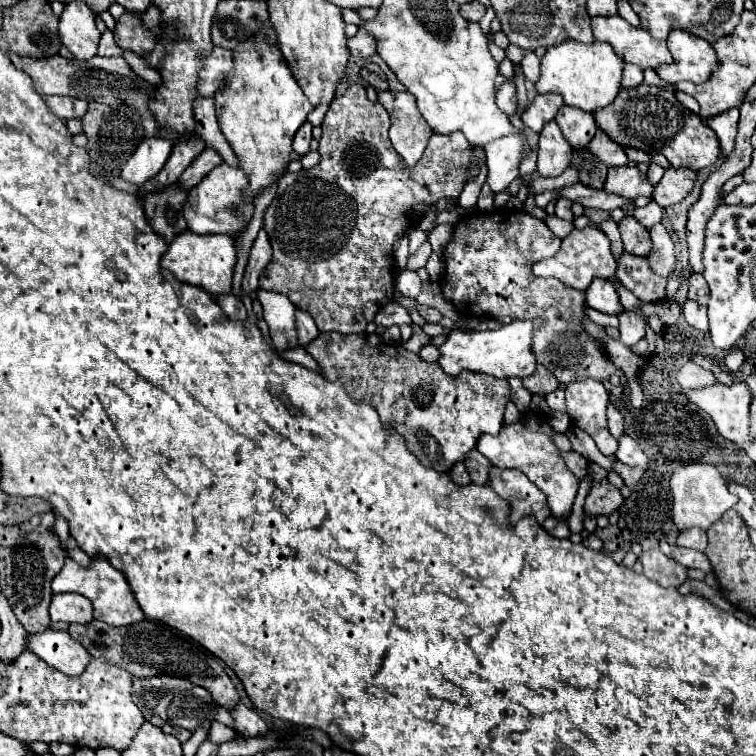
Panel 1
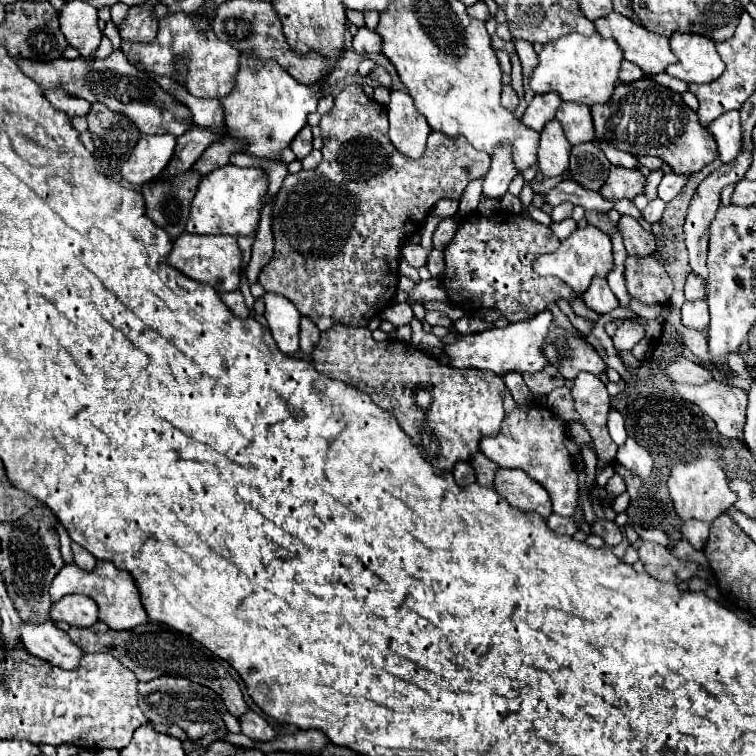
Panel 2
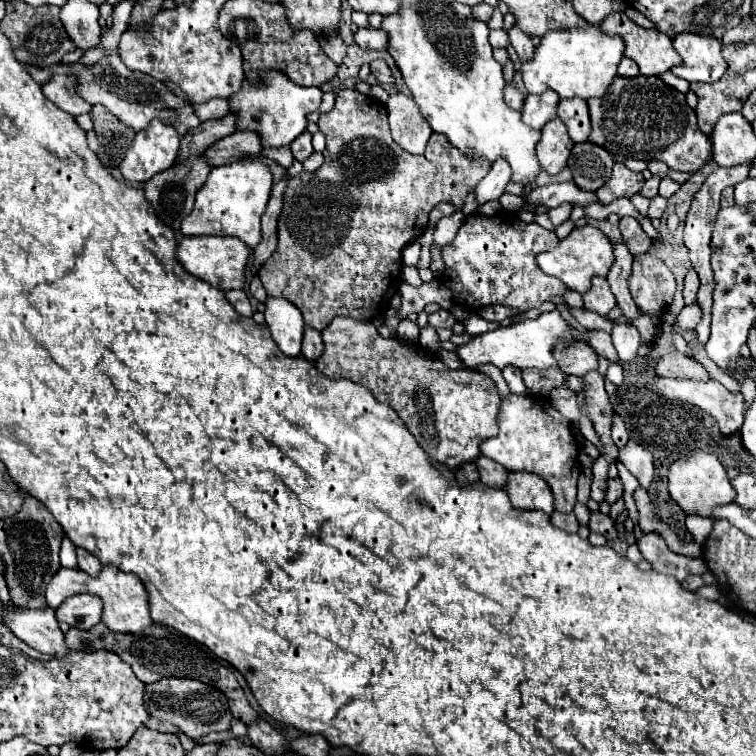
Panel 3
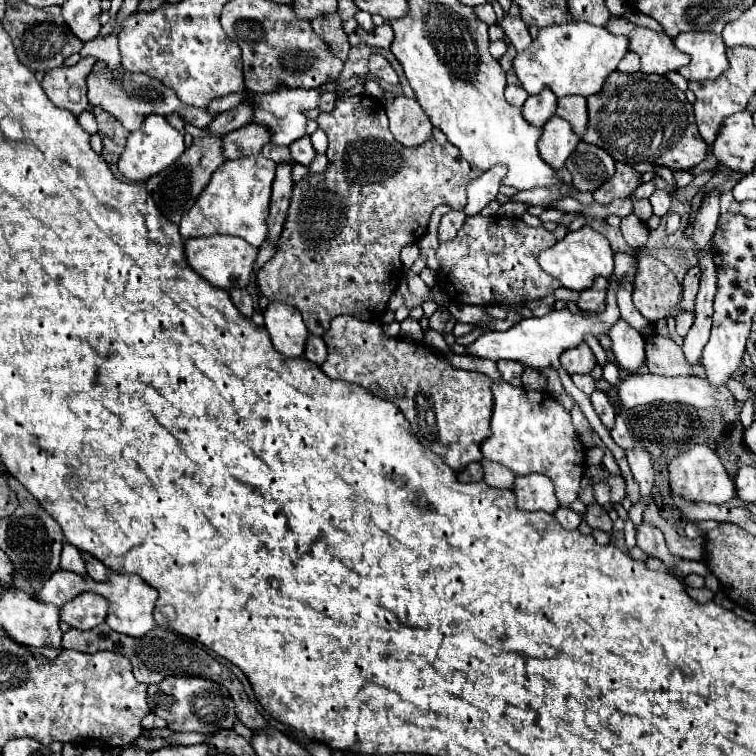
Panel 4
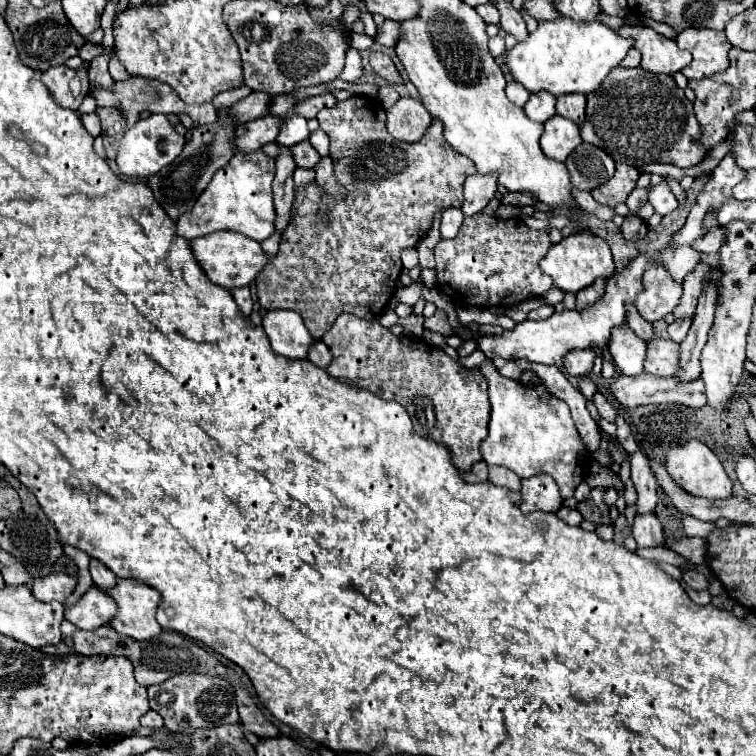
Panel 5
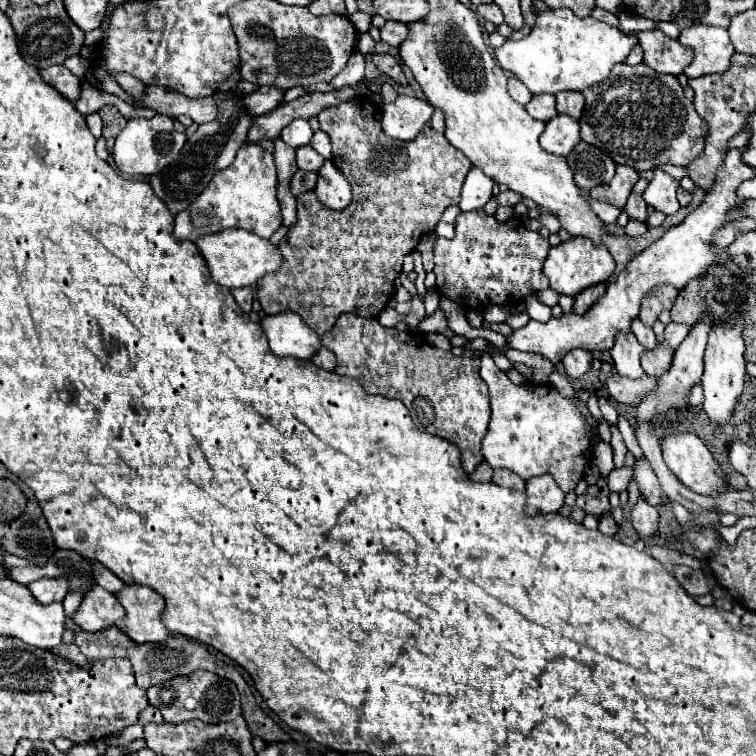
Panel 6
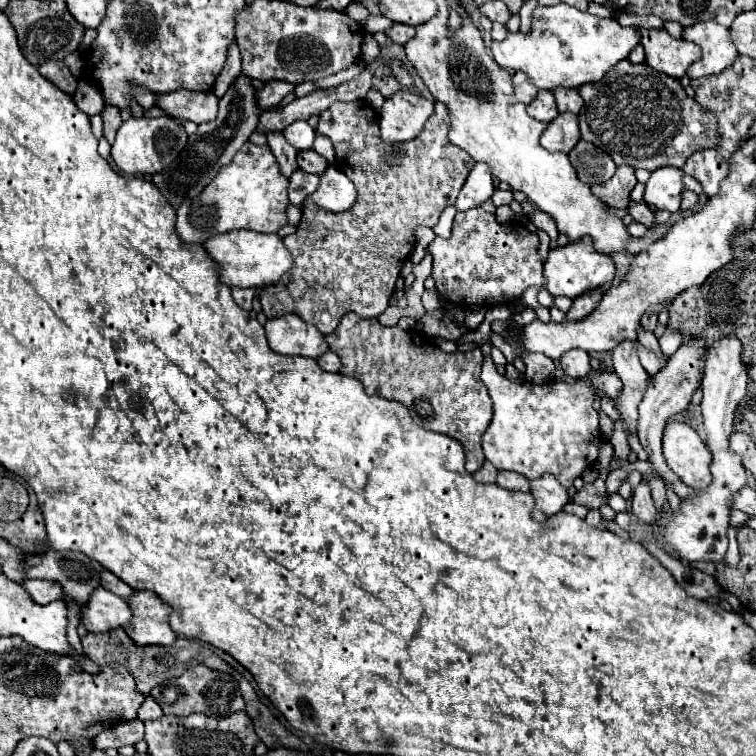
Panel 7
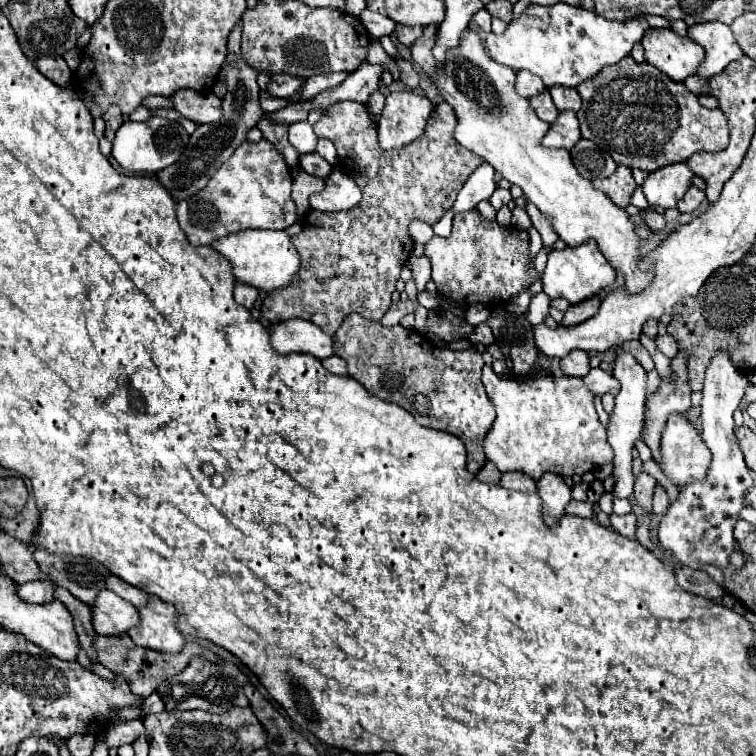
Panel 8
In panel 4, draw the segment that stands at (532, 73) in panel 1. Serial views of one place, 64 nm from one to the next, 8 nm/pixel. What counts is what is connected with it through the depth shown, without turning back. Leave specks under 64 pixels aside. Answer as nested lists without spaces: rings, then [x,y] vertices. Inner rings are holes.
[[[504,16],[500,28],[506,32],[506,36],[512,42],[512,46],[516,48],[516,52],[524,52],[532,44],[532,36],[520,18]]]

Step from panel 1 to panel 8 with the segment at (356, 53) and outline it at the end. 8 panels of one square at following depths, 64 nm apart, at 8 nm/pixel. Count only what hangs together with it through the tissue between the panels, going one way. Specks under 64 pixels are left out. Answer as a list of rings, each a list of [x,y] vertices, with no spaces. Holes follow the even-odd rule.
[[[396,24],[394,34],[396,34],[396,38],[398,38],[404,46],[410,46],[410,44],[416,42],[416,38],[422,36],[422,26],[402,26],[402,24]]]

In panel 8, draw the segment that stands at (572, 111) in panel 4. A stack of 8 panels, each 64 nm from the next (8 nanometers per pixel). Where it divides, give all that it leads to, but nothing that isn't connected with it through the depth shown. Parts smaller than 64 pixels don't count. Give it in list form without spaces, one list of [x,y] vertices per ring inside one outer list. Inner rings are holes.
[[[552,86],[550,88],[550,94],[552,94],[552,100],[556,104],[556,108],[560,112],[564,110],[574,110],[578,112],[580,110],[580,94],[576,92],[576,88],[566,88],[566,86]]]

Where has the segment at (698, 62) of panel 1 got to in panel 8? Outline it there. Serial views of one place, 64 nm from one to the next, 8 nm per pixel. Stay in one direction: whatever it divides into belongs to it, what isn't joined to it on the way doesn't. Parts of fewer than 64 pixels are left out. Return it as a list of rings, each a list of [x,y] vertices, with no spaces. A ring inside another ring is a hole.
[[[702,22],[688,28],[688,38],[698,42],[706,50],[706,60],[698,66],[696,76],[710,78],[722,72],[730,62],[744,56],[734,42],[730,26],[722,22]]]

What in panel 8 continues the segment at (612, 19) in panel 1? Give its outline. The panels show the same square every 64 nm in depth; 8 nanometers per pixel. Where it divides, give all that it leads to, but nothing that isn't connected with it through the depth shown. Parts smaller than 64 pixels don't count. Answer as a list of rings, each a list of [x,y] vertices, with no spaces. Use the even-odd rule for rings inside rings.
[[[648,30],[642,38],[646,50],[646,62],[676,82],[694,74],[704,60],[704,48],[692,42],[688,36],[678,36],[672,30]]]

